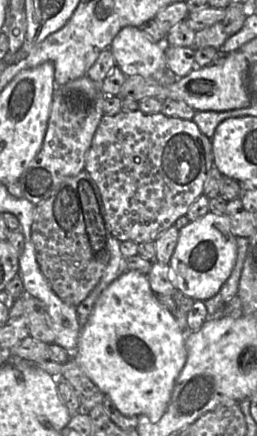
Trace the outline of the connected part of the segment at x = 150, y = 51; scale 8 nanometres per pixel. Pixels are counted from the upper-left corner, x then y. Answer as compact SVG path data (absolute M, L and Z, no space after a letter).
M126 26L118 32L109 48L116 66L127 77L151 77L167 86L178 77L167 70L165 47L165 42L151 41L140 28Z

